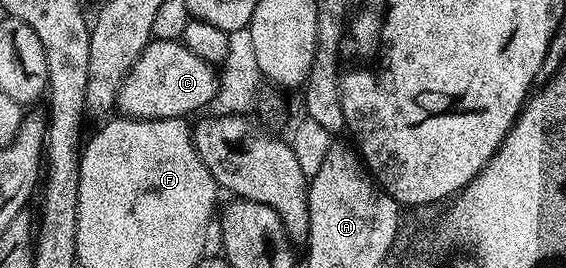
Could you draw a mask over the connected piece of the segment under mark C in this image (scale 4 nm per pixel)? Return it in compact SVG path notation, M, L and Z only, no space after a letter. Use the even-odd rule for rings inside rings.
M151 40L144 52L132 64L128 76L118 93L117 109L127 118L186 118L190 114L197 115L211 105L218 94L219 75L215 67L205 62L196 52L188 52L188 48L181 41Z

